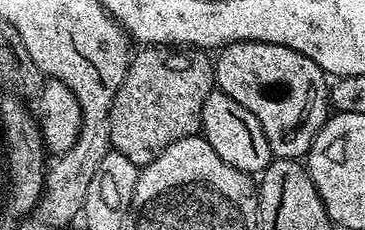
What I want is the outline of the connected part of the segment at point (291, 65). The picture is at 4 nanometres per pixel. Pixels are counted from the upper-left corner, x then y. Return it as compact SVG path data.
M237 41L223 45L214 61L214 79L217 88L256 115L275 158L305 158L331 112L327 74L300 51L276 43Z

